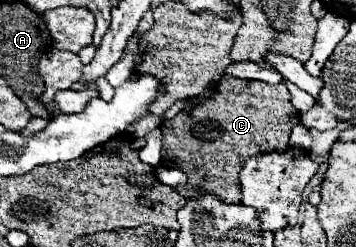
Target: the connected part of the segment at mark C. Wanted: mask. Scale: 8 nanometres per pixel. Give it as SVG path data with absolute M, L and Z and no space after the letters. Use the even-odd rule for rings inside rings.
M224 77L206 103L196 105L190 113L180 111L162 125L162 165L180 167L196 189L206 189L226 203L240 203L238 173L244 161L262 153L286 151L290 131L298 123L300 115L292 109L286 85Z

